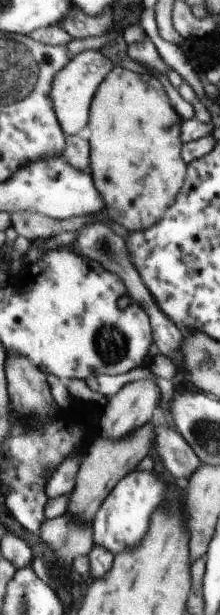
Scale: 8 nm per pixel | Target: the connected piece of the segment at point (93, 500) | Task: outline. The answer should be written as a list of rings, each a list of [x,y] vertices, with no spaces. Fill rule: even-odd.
[[[144,425],[140,427],[136,433],[122,437],[120,441],[112,441],[112,439],[96,439],[96,443],[90,445],[88,455],[81,459],[79,472],[75,479],[74,489],[70,494],[68,501],[68,513],[76,515],[80,523],[88,525],[92,528],[92,519],[99,513],[102,507],[102,501],[106,501],[104,497],[111,494],[114,485],[128,473],[132,471],[140,459],[144,459],[148,455],[148,451],[152,449],[152,425]]]

